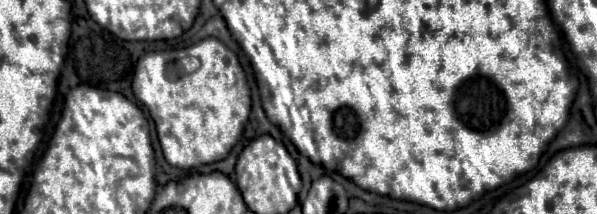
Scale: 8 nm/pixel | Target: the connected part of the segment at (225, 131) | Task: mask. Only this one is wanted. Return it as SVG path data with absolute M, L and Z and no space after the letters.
M204 38L198 44L176 50L172 54L168 52L144 54L136 64L132 90L134 96L148 108L156 124L164 158L168 160L170 166L176 168L198 168L202 164L212 164L216 160L222 160L236 144L250 116L250 88L246 84L244 70L236 54L218 38Z

